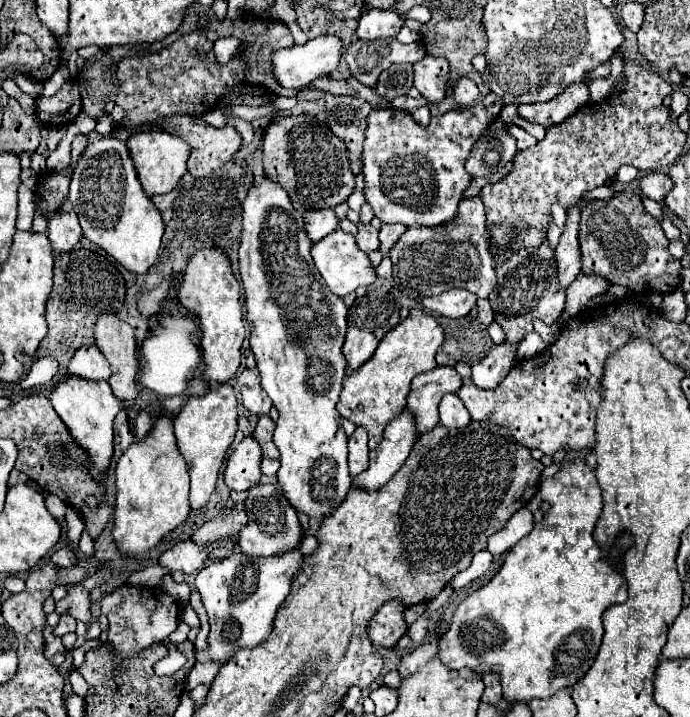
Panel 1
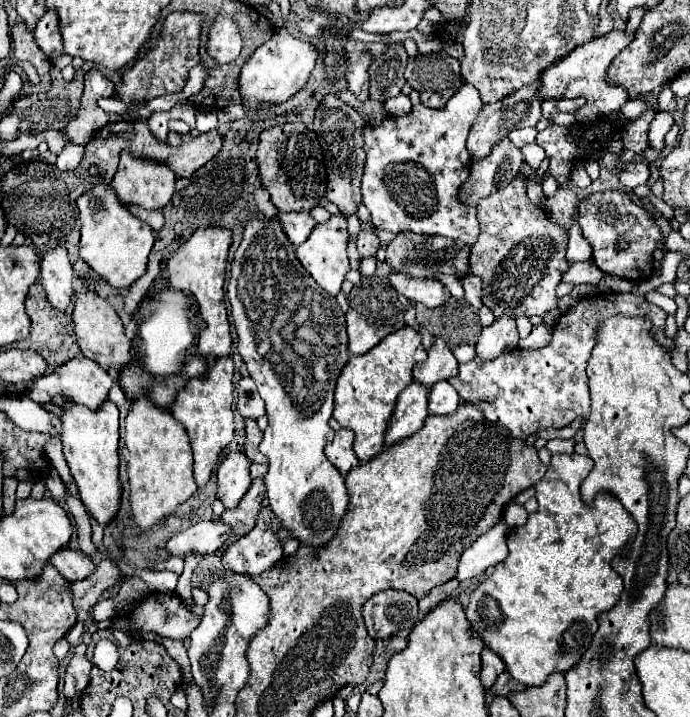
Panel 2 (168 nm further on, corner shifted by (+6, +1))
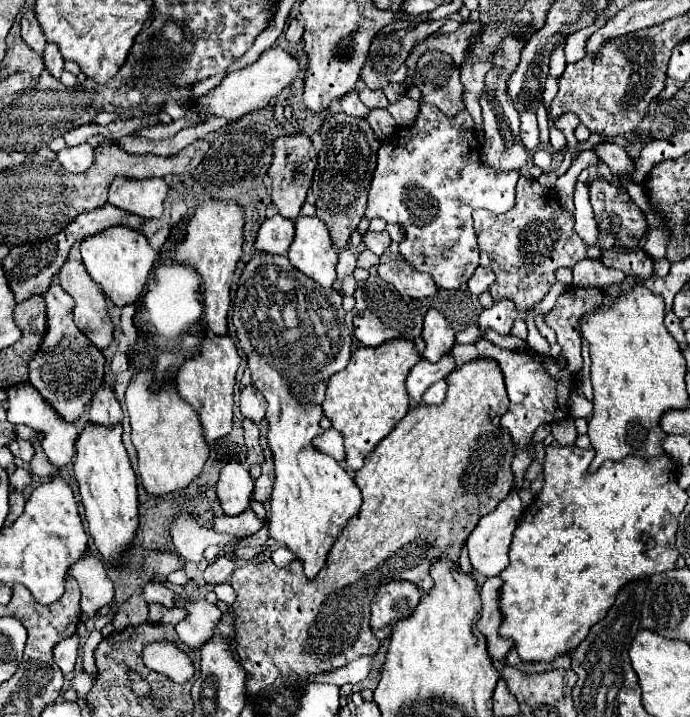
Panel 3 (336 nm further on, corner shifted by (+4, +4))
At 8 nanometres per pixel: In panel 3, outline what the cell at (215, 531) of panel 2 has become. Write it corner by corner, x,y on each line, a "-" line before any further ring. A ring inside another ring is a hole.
246,509
236,517
224,515
214,521
216,531
226,531
230,535
240,535
240,537
250,537
258,533
262,527
264,527
264,519
258,519
258,515
252,509

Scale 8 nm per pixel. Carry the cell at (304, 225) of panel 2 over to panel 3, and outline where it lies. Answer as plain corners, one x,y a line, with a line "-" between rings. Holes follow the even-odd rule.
274,215
266,219
258,231
254,251
256,253
272,253
272,255
286,255
294,237
294,223

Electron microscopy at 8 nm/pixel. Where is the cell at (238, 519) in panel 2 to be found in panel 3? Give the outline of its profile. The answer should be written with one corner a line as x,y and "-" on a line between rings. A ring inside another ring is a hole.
264,447
264,457
266,463
262,465
262,475
256,479
256,487
254,487
254,499
262,503
270,497
274,487
274,463
272,463
272,451
268,451
268,447

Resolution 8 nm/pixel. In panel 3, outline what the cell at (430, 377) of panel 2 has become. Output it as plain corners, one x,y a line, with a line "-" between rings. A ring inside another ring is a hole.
428,309
426,313
422,337
426,341
424,359
432,363
436,363
454,345
454,331
452,327
448,327
448,321
444,319
444,315
440,315
440,311
436,309

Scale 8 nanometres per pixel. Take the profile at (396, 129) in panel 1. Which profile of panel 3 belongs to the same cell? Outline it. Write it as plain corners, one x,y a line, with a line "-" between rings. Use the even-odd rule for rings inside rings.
424,103
420,107
420,113
414,121
412,127
406,127
406,129
400,129
394,137
386,139
378,151
378,167
374,171
374,179
372,179
372,185
370,185
370,191
368,191
368,207
366,207
366,217
368,219
374,219
374,217
382,217
384,221
388,223
398,223
406,229
406,237
404,241
400,243
400,255
420,273
428,273
438,287
444,287
444,289
460,289
470,277
472,273
476,271
478,267
478,243
476,243
476,235
474,235
474,227
472,227
472,211
474,209
486,209
490,213
506,213
512,209
514,205
514,189
516,189
516,181
520,177
520,171
508,171
508,173
502,173
502,171
496,171
492,167
488,167
486,163
482,163
480,159
480,143
476,141
476,135
474,135
474,123
472,123
472,117
468,115
468,111
462,111
460,115
454,115
454,117
446,117
436,105
430,105
430,103

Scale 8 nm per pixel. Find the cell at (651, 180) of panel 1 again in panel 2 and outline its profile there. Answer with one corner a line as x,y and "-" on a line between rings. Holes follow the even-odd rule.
628,162
620,172
620,182
626,186
626,190
634,190
636,186
642,186
648,182
650,168
644,162

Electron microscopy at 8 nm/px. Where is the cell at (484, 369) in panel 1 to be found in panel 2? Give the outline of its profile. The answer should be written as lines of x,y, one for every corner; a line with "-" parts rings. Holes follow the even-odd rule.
502,316
482,330
476,342
476,356
482,360
494,360
514,348
518,348
516,322
510,316

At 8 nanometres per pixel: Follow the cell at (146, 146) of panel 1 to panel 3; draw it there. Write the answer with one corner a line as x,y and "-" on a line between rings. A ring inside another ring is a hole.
114,179
108,203
142,219
162,217
162,203
168,193
168,183
156,179

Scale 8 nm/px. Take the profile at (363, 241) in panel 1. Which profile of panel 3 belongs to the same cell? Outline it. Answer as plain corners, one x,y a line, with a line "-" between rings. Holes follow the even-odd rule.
366,231
366,235
364,235
364,243
366,243
366,247
368,247
368,249
372,249
376,255
382,255
382,253
390,247
392,239
390,239
388,231
382,231
382,233

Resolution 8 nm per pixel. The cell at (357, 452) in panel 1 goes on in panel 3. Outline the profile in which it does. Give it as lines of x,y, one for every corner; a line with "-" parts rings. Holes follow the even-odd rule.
336,429
320,433
316,439
312,439
312,447
316,447
316,451
320,453
334,457
338,463
344,463
344,439

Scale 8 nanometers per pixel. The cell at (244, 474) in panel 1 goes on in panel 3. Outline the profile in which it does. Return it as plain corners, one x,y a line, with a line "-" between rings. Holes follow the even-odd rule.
230,461
224,465
218,481
218,499
226,515
240,515
248,509
252,499
254,479
248,469
244,469
238,461

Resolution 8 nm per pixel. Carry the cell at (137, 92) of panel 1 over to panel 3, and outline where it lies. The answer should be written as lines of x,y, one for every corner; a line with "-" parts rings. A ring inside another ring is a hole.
174,21
166,23
166,27
162,29
162,37
164,37
164,39
168,39
168,41
172,41
172,43
180,43
180,41
184,39
182,29
180,29

